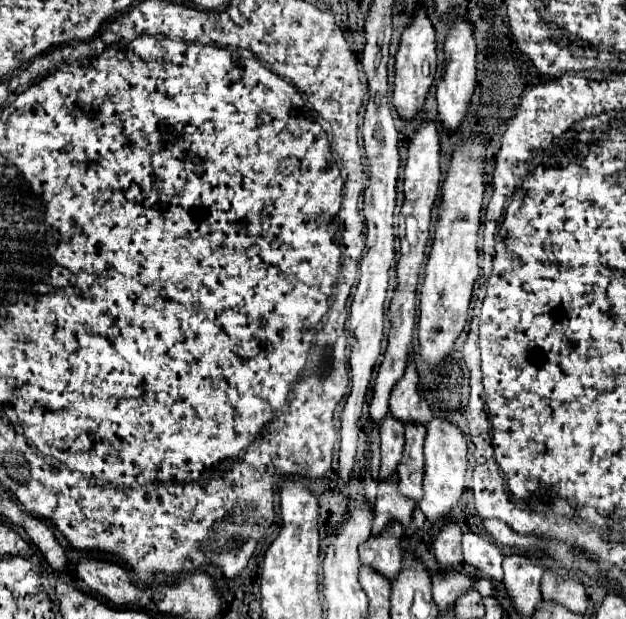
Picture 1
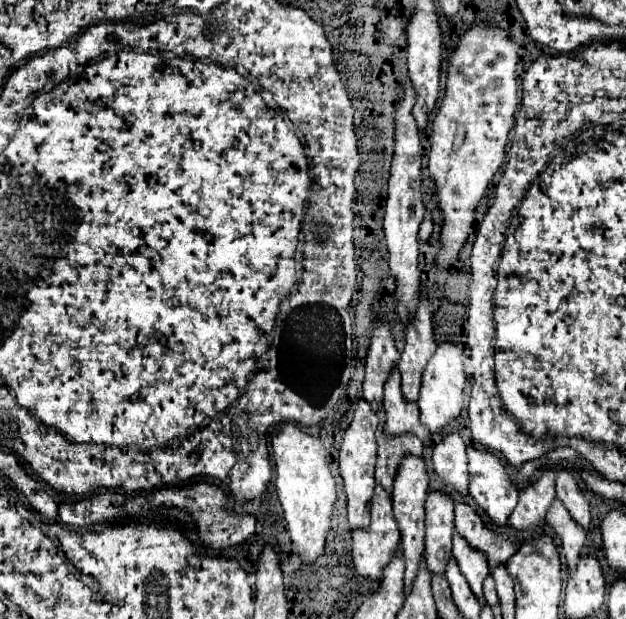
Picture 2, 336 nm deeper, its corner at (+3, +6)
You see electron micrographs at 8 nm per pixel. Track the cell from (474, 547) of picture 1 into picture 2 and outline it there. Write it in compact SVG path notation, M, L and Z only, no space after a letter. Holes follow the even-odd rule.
M470 444L468 446L468 470L470 470L470 486L468 486L470 496L490 516L490 520L496 526L504 526L508 522L508 516L518 504L518 488L510 480L510 474L506 472L504 462L496 454Z

